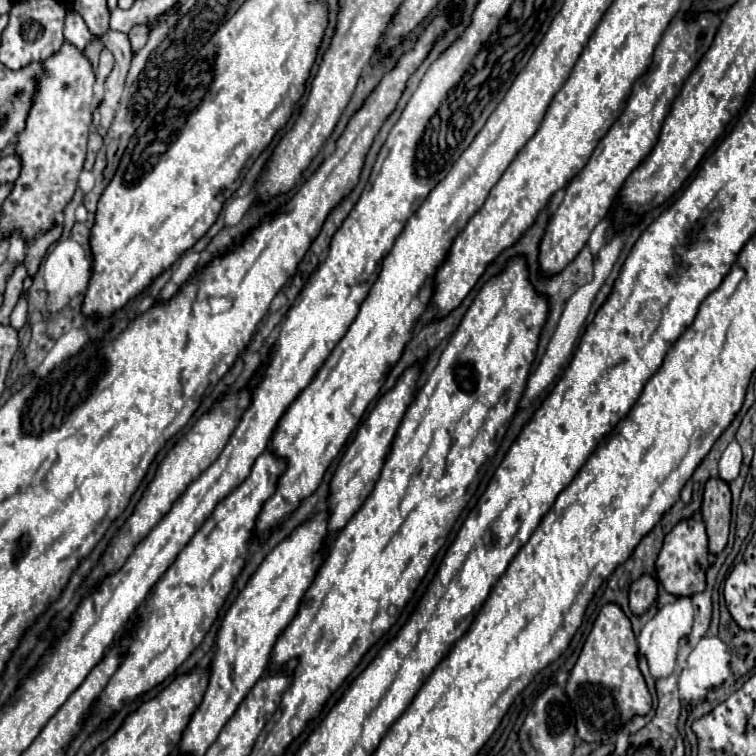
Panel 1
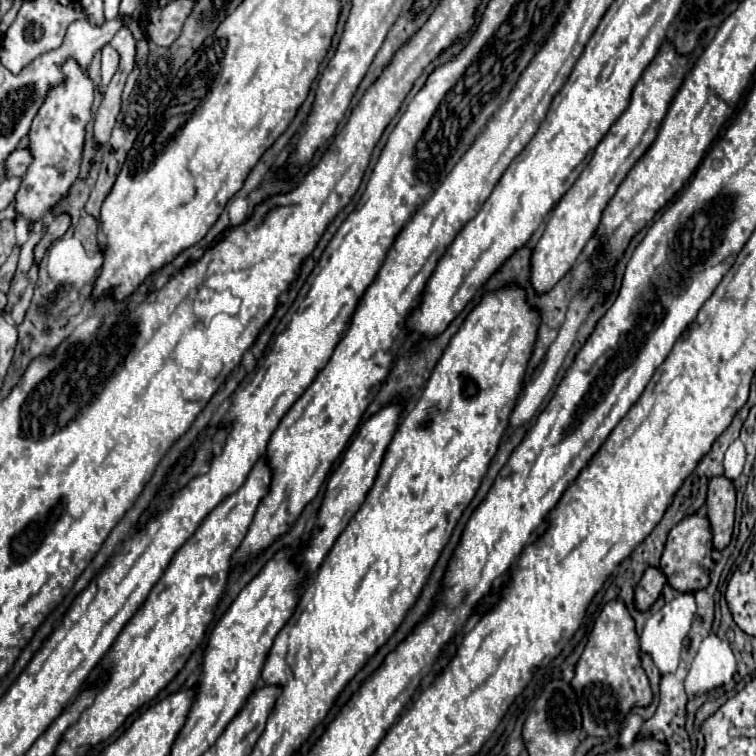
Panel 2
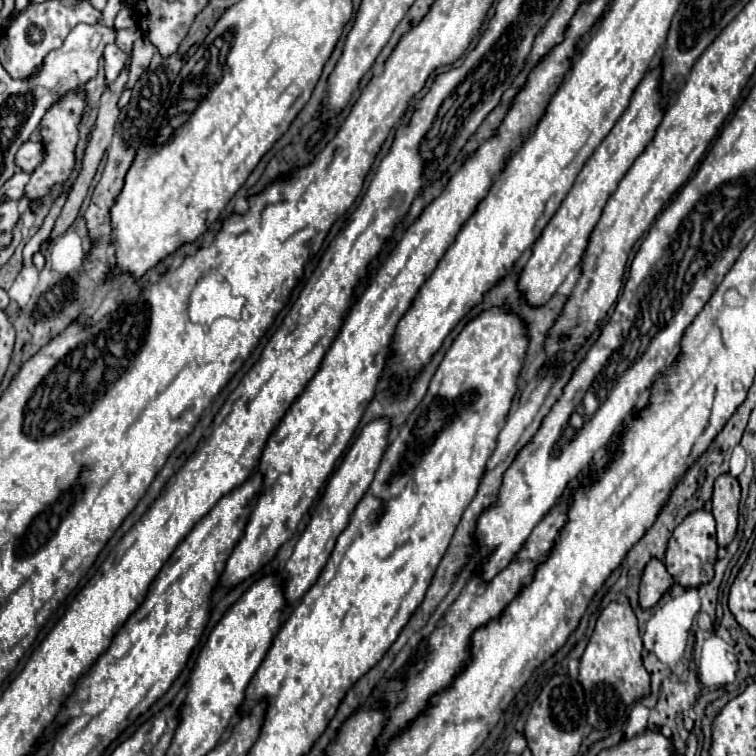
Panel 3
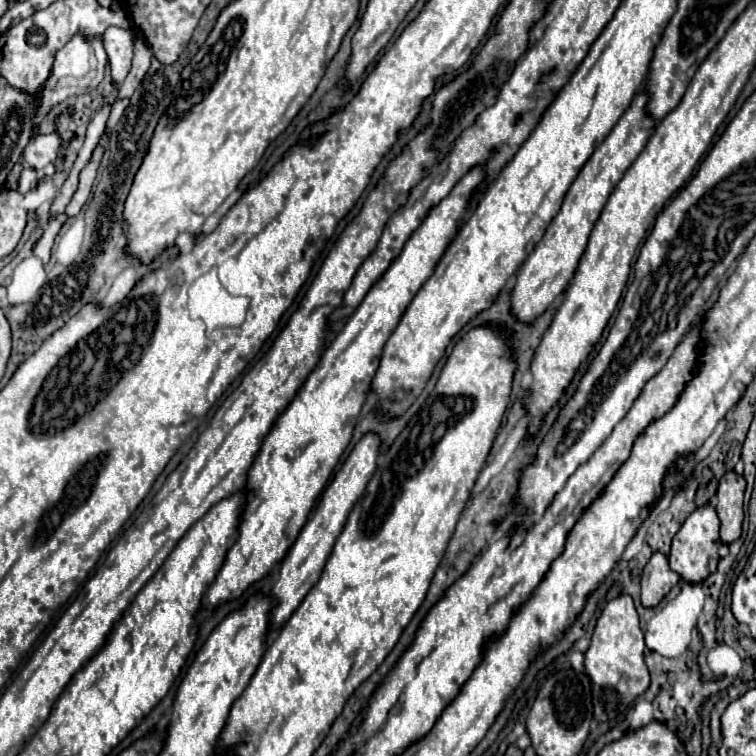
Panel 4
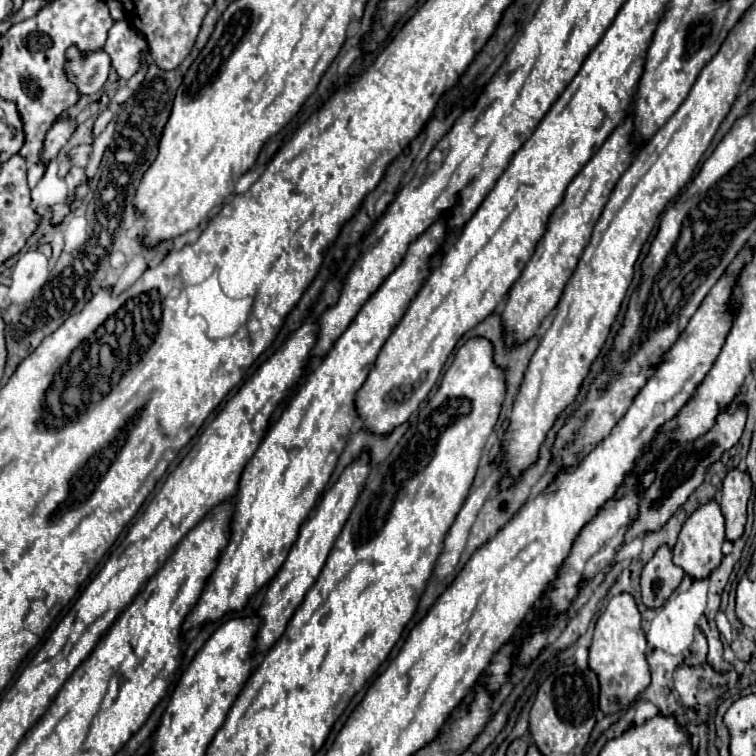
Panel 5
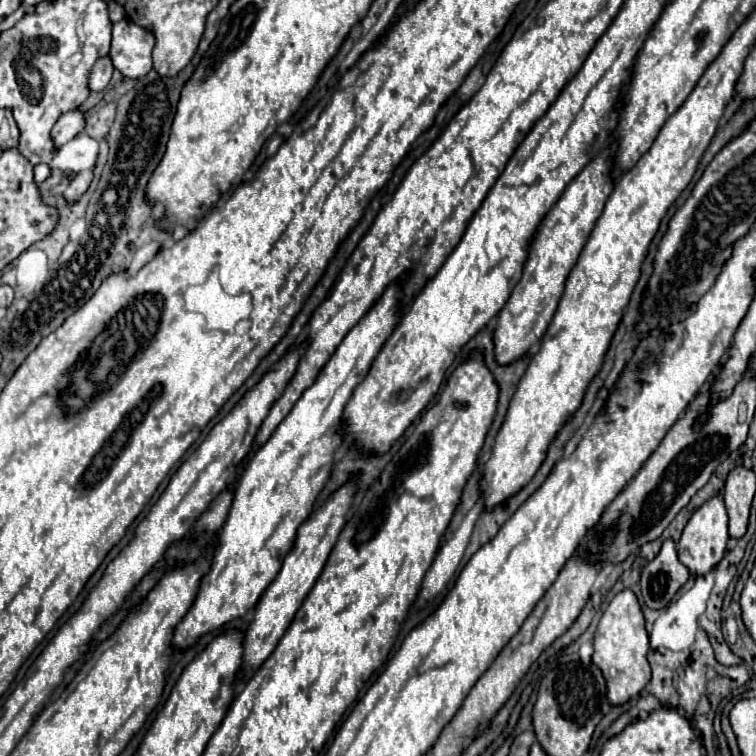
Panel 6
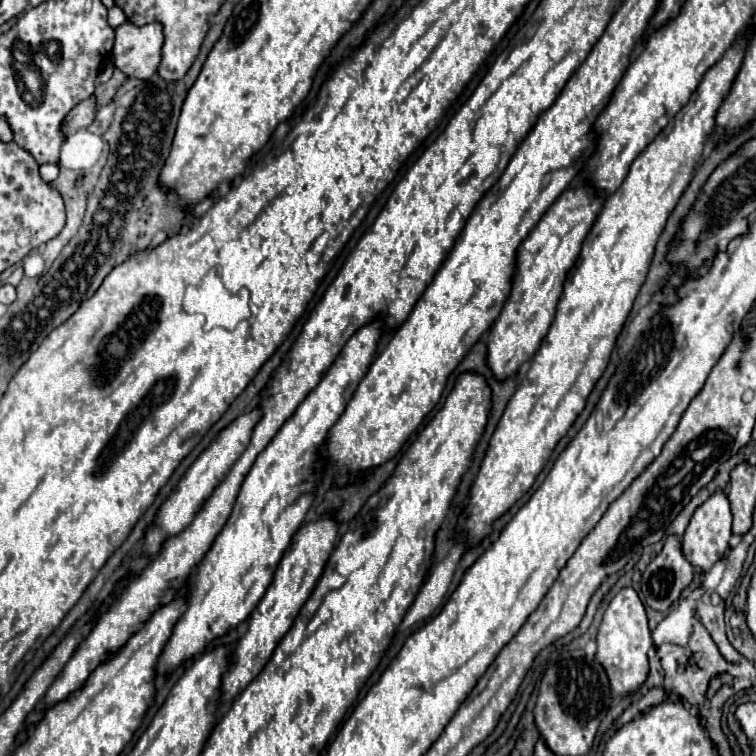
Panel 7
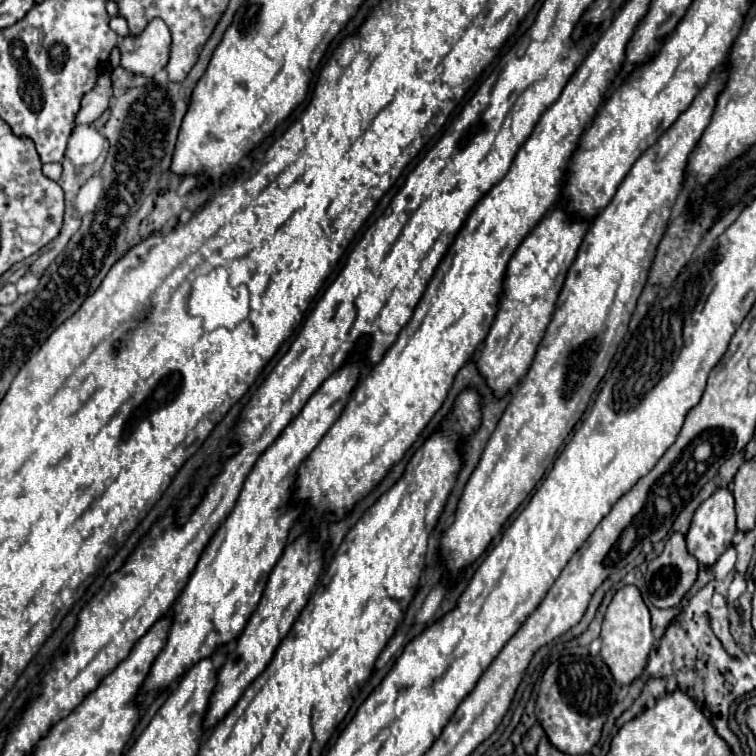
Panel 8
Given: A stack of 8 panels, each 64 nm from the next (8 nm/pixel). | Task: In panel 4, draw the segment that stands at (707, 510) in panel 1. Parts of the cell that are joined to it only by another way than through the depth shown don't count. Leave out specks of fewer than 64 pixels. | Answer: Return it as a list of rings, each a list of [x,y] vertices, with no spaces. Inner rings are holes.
[[[726,472],[718,486],[718,504],[716,512],[720,516],[720,538],[724,544],[734,542],[742,534],[744,522],[744,490],[746,482],[742,474]]]

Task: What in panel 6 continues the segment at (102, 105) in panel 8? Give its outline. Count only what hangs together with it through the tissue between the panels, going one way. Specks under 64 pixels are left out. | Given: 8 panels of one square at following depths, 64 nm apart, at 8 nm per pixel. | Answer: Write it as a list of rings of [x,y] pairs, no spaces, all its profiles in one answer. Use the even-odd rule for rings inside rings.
[[[70,110],[68,114],[62,114],[52,128],[52,140],[56,148],[60,148],[70,138],[74,138],[78,132],[82,132],[84,126],[86,126],[86,118],[82,110]]]

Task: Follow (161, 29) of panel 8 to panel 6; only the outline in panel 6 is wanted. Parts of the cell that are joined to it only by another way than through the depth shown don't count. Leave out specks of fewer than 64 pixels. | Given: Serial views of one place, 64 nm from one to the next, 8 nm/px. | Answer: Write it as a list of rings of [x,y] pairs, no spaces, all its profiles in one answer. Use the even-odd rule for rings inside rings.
[[[128,20],[114,24],[110,58],[114,68],[118,68],[126,78],[144,78],[144,74],[154,68],[154,46],[156,38],[152,38],[150,30],[144,30],[142,26],[136,26]]]

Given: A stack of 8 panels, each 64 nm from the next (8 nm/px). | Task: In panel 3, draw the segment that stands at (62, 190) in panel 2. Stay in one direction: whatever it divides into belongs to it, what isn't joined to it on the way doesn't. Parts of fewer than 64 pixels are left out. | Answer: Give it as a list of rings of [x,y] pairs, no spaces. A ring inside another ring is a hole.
[[[82,88],[74,90],[72,94],[66,94],[56,106],[52,106],[46,116],[40,122],[40,130],[42,130],[42,140],[46,142],[46,156],[40,164],[40,168],[36,168],[30,176],[30,182],[26,186],[26,196],[34,200],[34,206],[40,204],[40,198],[44,194],[48,194],[50,186],[56,182],[66,182],[72,166],[74,166],[74,148],[78,142],[78,124],[80,118],[86,110],[86,98],[82,96]]]

